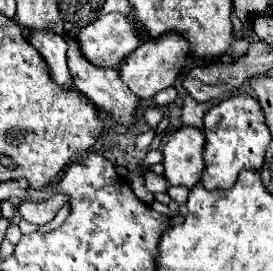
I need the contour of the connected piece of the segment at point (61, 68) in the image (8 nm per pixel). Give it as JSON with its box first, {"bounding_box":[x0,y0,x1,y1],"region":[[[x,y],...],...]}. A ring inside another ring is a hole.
{"bounding_box":[28,29,74,87],"region":[[[42,29],[42,31],[30,31],[28,41],[46,59],[56,83],[64,85],[64,87],[74,87],[72,77],[68,73],[68,63],[66,63],[66,49],[68,49],[66,37],[52,33],[48,29]]]}

